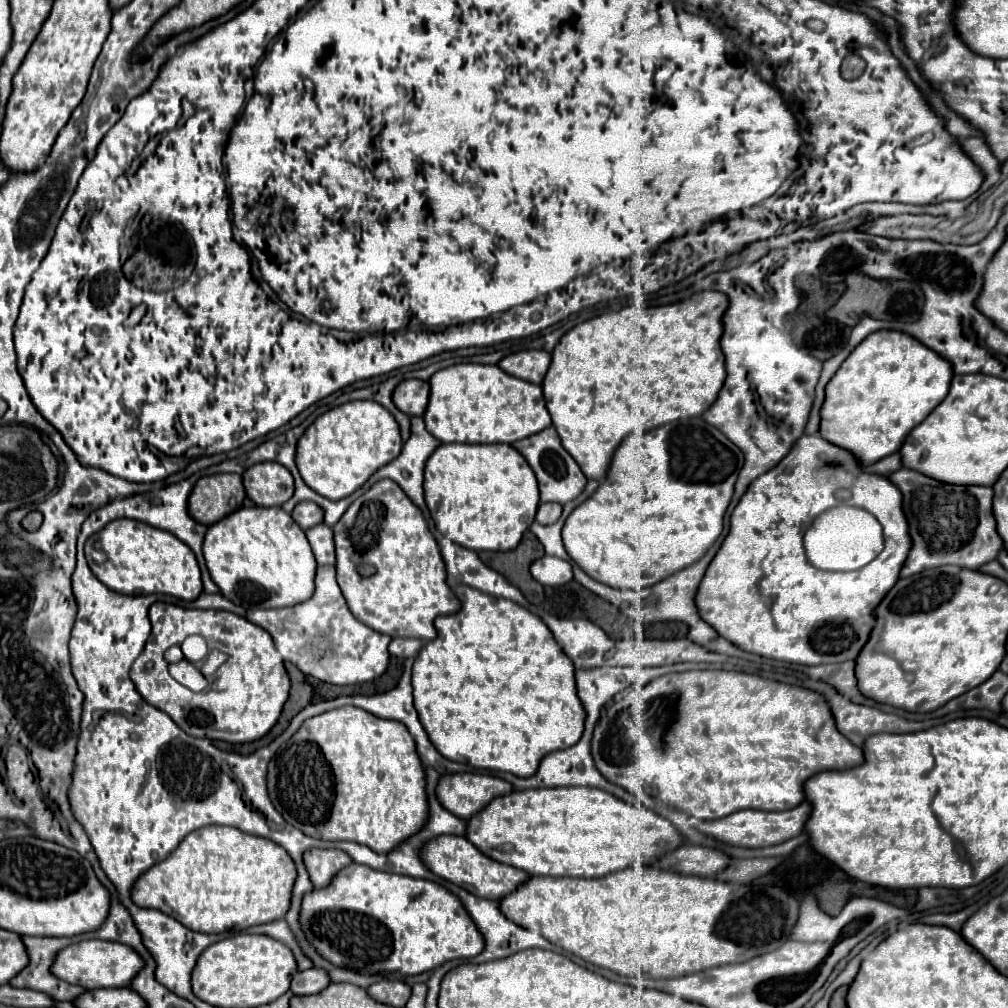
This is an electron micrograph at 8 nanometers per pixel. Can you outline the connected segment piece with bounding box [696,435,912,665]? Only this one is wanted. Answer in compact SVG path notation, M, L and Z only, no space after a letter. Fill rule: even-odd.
M804 435L800 437L800 441L796 441L784 461L754 479L748 491L742 495L740 503L732 511L730 533L708 565L706 575L698 587L696 605L704 621L708 621L724 639L732 641L744 651L802 665L844 663L856 659L862 647L868 643L874 627L874 609L892 589L892 585L896 585L900 577L900 565L904 565L908 549L912 549L912 539L908 537L908 521L902 513L900 489L896 489L896 485L892 485L888 477L864 473L854 453L830 445L820 435ZM838 489L848 489L852 493L848 505L866 509L880 521L884 529L882 553L864 569L852 573L820 571L812 567L804 555L802 545L802 537L812 525L812 519L840 503L846 505L846 501L840 501L836 497Z

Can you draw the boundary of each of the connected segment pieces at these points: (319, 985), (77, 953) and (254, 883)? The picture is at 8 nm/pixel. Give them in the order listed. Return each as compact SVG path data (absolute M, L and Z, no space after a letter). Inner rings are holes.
M312 967L308 971L296 973L296 977L292 979L290 991L294 991L296 995L314 995L326 989L328 985L330 985L330 975L324 969Z
M80 941L76 945L70 945L58 953L56 963L52 965L52 973L68 983L82 985L86 989L102 989L102 987L128 987L132 977L144 969L144 959L134 951L128 949L124 943L116 941Z
M212 825L186 835L168 859L148 869L136 881L132 899L140 907L160 909L192 931L230 933L282 919L296 875L292 857L274 841L244 835L236 827Z

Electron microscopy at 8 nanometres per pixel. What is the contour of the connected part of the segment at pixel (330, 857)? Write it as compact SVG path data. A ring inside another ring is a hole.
M310 849L304 853L304 863L316 889L322 889L332 883L336 871L352 863L352 857L340 849Z

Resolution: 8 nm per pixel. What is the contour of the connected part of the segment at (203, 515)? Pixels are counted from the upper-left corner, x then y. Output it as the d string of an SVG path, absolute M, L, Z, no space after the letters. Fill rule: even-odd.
M218 473L202 477L188 499L190 515L202 525L214 525L222 517L238 511L246 499L242 477L236 473Z

